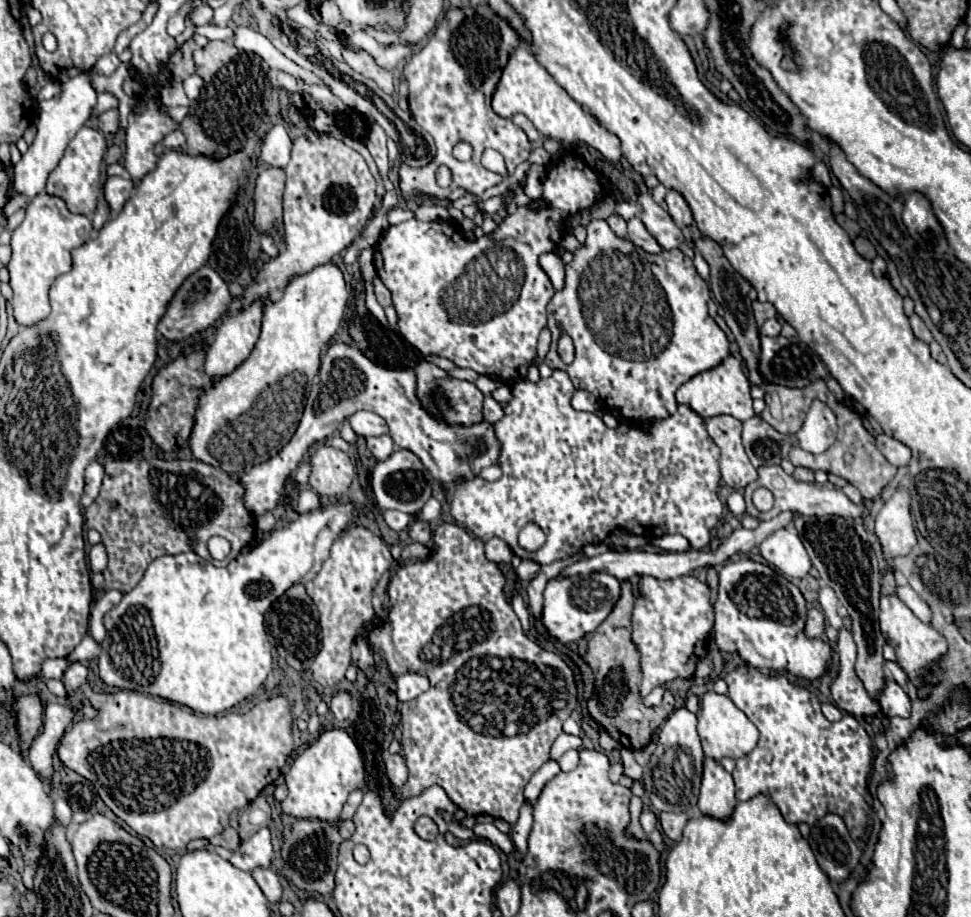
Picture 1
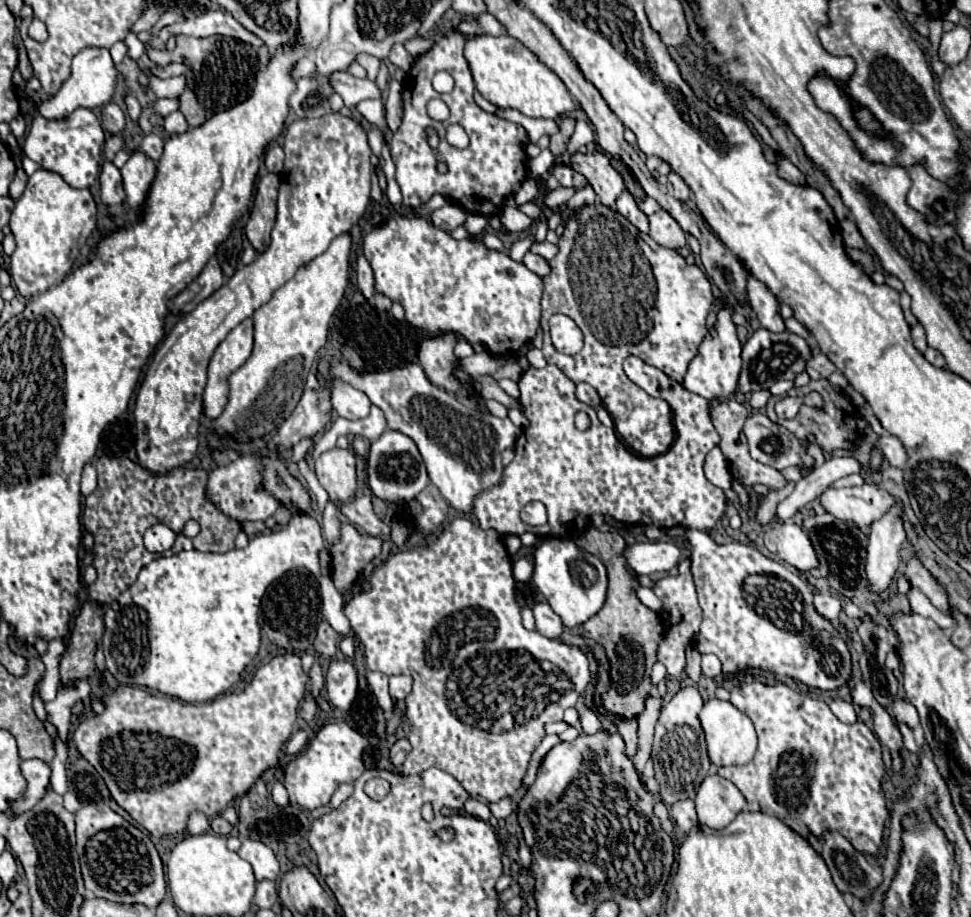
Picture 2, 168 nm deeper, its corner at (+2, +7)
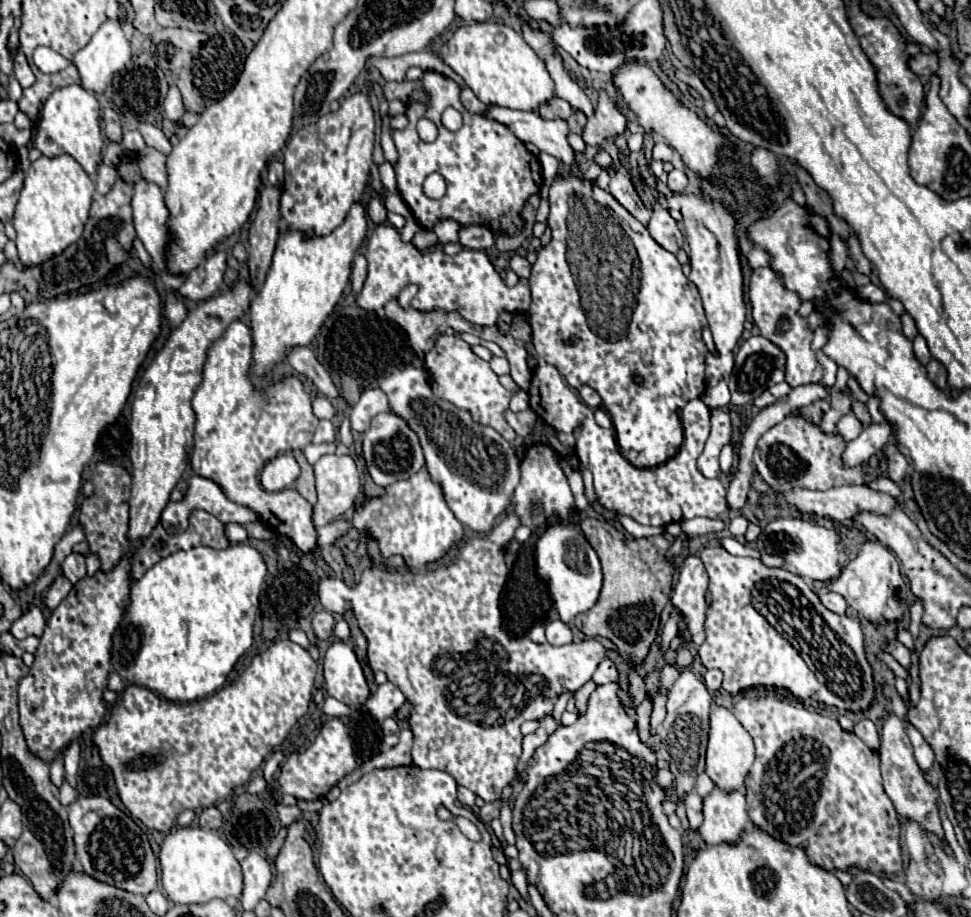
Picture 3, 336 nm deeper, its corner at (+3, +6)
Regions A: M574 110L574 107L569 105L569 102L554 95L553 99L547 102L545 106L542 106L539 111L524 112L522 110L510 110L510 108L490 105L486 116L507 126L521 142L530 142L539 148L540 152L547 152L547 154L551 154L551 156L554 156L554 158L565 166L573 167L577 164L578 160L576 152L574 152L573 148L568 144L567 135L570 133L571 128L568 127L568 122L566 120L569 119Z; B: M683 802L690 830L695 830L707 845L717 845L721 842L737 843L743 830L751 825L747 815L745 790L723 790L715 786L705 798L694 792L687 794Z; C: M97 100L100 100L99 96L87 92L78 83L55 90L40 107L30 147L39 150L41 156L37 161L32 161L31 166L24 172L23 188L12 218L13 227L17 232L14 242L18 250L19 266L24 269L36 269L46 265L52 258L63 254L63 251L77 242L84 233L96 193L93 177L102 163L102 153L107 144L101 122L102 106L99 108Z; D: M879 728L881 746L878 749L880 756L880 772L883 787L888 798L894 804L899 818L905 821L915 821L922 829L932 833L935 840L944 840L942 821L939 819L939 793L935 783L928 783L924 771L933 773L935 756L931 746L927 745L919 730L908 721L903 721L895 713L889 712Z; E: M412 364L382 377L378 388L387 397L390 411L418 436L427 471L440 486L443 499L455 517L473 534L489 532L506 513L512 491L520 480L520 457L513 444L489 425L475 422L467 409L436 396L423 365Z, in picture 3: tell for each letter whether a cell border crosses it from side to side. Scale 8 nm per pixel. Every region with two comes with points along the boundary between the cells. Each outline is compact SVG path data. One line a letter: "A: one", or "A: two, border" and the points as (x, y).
A: two, border (538, 111), (545, 118), (561, 117), (565, 121)
B: two, border (703, 798), (701, 807), (703, 817), (696, 831)
C: two, border (41, 155), (56, 157), (66, 153), (92, 178)
D: two, border (906, 721), (904, 732), (912, 746), (914, 759), (923, 771)
E: one

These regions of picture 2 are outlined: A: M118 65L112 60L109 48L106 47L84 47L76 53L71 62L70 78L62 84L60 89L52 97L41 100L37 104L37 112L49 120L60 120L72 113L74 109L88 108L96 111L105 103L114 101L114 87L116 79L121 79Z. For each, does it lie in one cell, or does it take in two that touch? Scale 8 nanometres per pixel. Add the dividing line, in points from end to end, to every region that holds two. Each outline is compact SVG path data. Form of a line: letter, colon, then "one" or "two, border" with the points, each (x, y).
A: one

